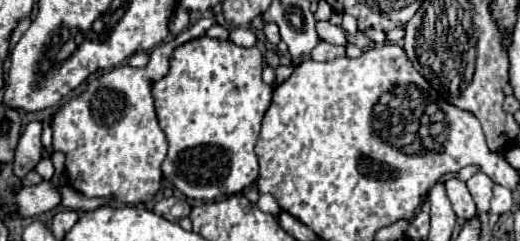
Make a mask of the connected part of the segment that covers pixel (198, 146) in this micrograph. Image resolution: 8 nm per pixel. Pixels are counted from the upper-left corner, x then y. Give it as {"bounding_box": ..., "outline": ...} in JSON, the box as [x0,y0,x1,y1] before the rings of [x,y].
{"bounding_box":[153,36,273,200],"outline":[[[201,36],[179,46],[171,56],[169,74],[153,84],[159,126],[169,142],[161,170],[187,198],[213,200],[221,194],[239,194],[257,178],[259,162],[253,146],[273,94],[261,80],[261,70],[263,54],[257,46],[243,48],[231,40]]]}

